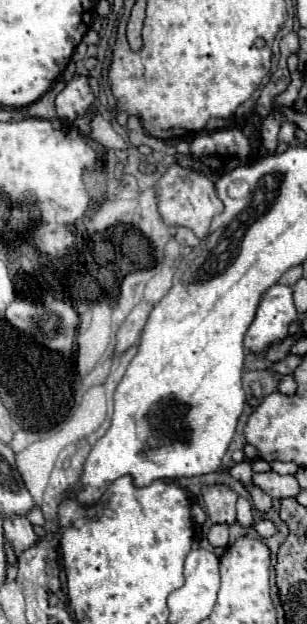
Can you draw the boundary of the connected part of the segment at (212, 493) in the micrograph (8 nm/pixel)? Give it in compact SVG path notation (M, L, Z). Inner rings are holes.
M205 485L201 487L205 499L207 515L213 523L233 523L235 521L235 501L237 493L227 485Z

